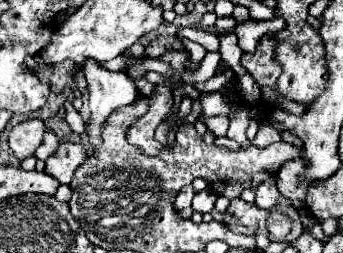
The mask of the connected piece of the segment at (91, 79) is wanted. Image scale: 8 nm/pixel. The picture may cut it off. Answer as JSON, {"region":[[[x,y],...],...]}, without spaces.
{"region":[[[84,60],[82,68],[88,80],[90,92],[90,118],[88,118],[88,142],[92,148],[100,146],[100,128],[104,120],[118,108],[128,106],[136,98],[136,86],[126,72],[110,72],[100,62]]]}

